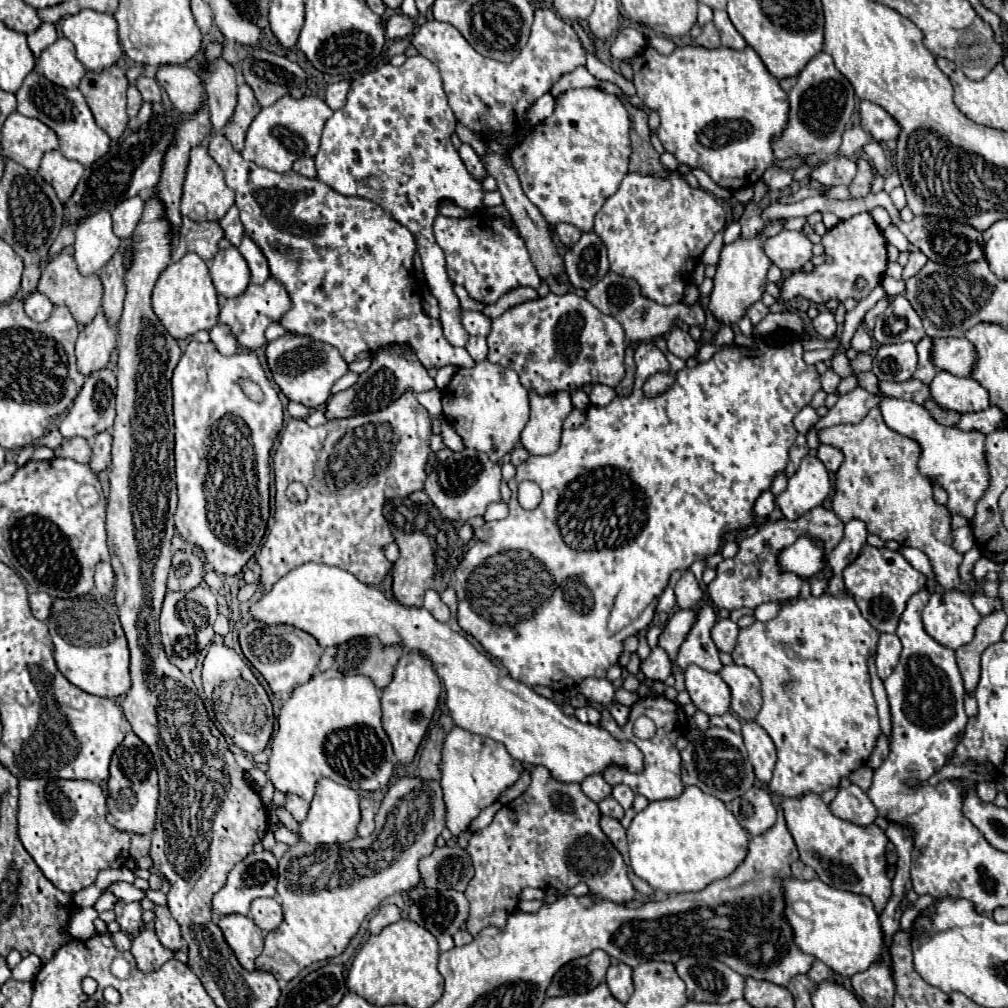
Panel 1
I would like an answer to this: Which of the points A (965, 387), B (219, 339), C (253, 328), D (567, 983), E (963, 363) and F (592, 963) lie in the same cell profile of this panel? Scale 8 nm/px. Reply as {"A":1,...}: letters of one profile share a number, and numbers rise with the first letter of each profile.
{"A":1,"B":2,"C":3,"D":4,"E":5,"F":4}

